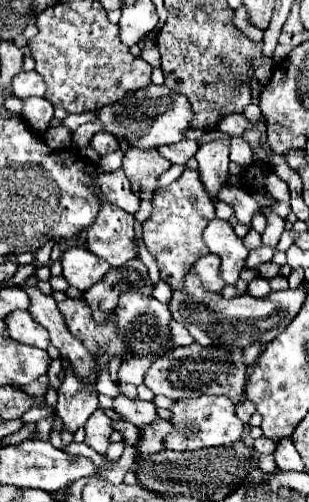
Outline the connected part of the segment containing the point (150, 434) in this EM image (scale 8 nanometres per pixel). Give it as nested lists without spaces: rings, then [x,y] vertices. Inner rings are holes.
[[[159,421],[159,423],[155,423],[155,427],[145,427],[145,429],[141,429],[141,435],[143,435],[143,439],[139,441],[139,445],[137,445],[137,449],[139,451],[143,451],[143,453],[157,453],[157,451],[163,451],[163,449],[167,449],[165,447],[165,443],[163,443],[163,439],[169,435],[169,433],[173,433],[175,431],[175,425],[171,423],[171,421]]]

